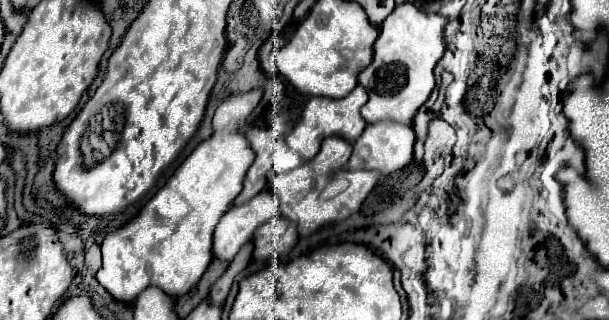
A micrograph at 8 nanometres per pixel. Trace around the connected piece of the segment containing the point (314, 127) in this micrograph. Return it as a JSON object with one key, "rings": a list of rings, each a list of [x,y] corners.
{"rings":[[[357,85],[347,97],[343,99],[327,99],[327,97],[311,97],[303,109],[303,115],[299,119],[299,123],[295,125],[295,129],[285,137],[287,145],[297,151],[305,161],[309,161],[311,157],[315,157],[319,153],[319,145],[325,137],[329,135],[339,135],[345,141],[353,143],[365,129],[365,121],[359,113],[359,109],[367,103],[367,91]]]}

